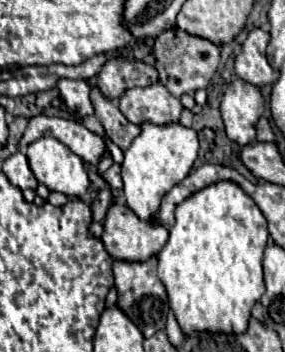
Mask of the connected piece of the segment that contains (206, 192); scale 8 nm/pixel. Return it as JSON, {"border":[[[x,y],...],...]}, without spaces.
{"border":[[[217,181],[187,197],[175,209],[175,225],[169,231],[169,241],[159,257],[159,279],[163,281],[171,309],[183,333],[191,331],[223,331],[243,333],[251,317],[255,301],[263,295],[263,269],[261,257],[269,239],[267,221],[255,201],[233,181]]]}

